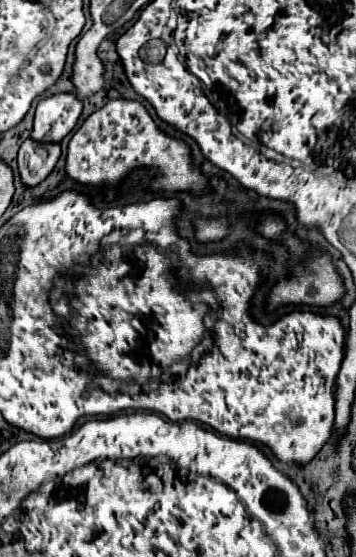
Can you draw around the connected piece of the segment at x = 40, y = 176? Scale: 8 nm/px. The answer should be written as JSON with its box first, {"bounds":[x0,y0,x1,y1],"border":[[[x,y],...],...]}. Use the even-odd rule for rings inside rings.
{"bounds":[18,139,60,187],"border":[[[26,139],[18,151],[18,173],[26,187],[36,187],[54,169],[60,157],[60,145],[34,143]]]}

